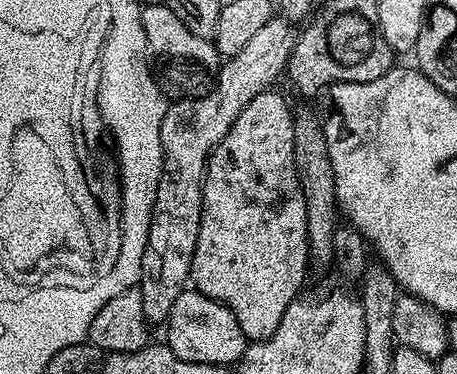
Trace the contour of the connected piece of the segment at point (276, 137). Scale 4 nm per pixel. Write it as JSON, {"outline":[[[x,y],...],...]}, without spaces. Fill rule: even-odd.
{"outline":[[[276,91],[259,93],[257,99],[253,99],[237,115],[237,119],[229,127],[225,139],[211,152],[207,159],[207,175],[203,178],[203,206],[201,207],[201,223],[197,231],[195,240],[195,250],[191,256],[191,275],[190,280],[194,288],[204,293],[209,299],[219,301],[237,319],[241,331],[247,336],[248,342],[263,341],[266,337],[271,337],[273,331],[281,323],[281,315],[285,315],[285,307],[293,303],[295,298],[300,296],[303,280],[307,277],[307,265],[309,266],[307,235],[306,235],[306,199],[302,194],[301,183],[298,181],[297,167],[294,166],[294,123],[296,114],[291,113],[287,106],[287,101]]]}

